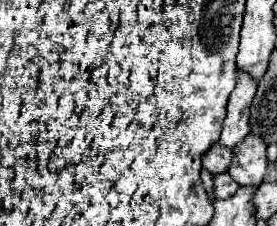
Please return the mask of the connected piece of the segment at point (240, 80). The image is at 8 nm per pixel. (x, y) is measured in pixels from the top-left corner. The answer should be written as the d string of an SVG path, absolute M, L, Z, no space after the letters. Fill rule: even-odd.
M236 69L236 87L230 93L228 101L228 115L224 119L220 143L226 147L236 147L238 141L242 141L248 133L248 117L250 117L250 105L256 93L258 81L252 77L246 77L246 73L238 73Z

